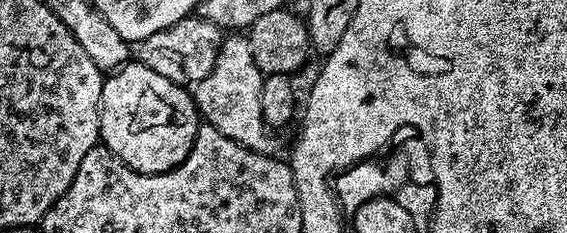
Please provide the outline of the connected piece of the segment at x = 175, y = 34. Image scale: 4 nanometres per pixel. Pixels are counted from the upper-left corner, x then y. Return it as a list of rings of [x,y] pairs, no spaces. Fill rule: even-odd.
[[[189,16],[162,32],[154,32],[154,36],[146,36],[146,40],[135,47],[134,58],[146,68],[158,72],[158,76],[166,76],[166,80],[188,88],[210,76],[225,37],[225,31],[210,24],[210,20]]]

